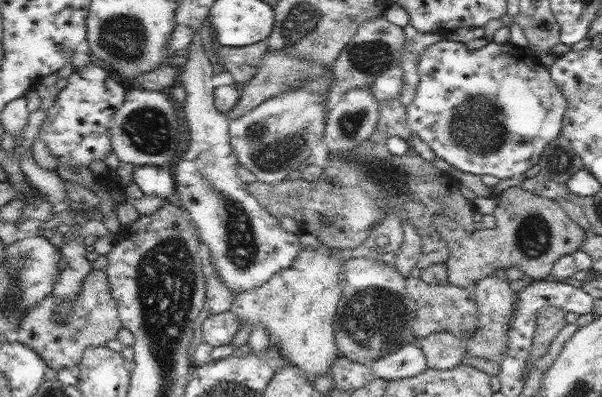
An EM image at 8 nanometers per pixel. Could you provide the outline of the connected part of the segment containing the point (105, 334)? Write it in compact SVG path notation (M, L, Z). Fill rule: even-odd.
M92 268L92 270L90 270L90 273L84 279L80 293L76 295L76 299L74 299L74 303L72 303L72 313L70 313L70 317L61 323L59 323L56 318L56 313L54 313L59 302L58 297L48 295L44 300L40 300L40 302L34 304L32 308L28 308L24 320L20 320L20 328L16 331L16 339L19 342L28 344L28 347L32 347L34 351L38 352L48 367L57 369L57 371L62 367L68 367L73 370L74 367L80 365L80 360L82 359L86 347L106 345L108 340L117 337L118 330L120 330L122 325L116 307L116 300L112 297L108 278L104 269Z

